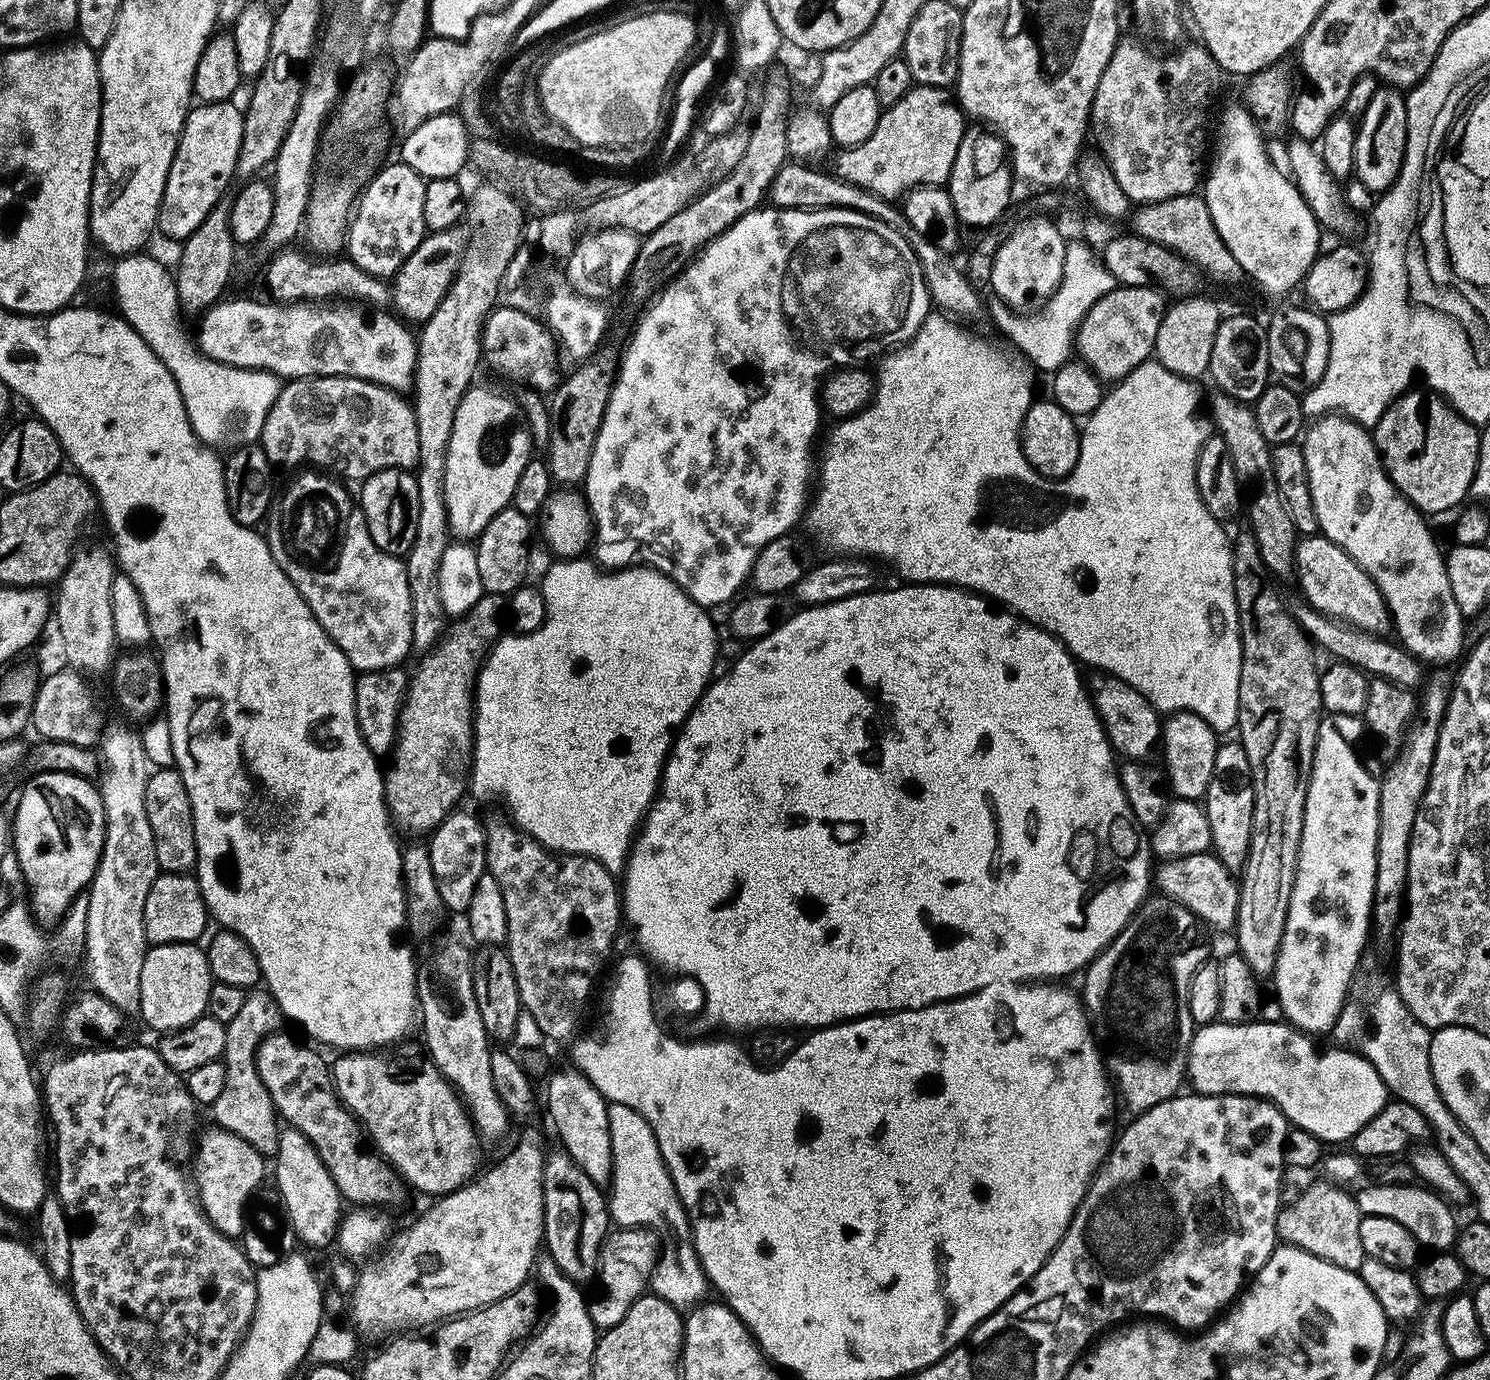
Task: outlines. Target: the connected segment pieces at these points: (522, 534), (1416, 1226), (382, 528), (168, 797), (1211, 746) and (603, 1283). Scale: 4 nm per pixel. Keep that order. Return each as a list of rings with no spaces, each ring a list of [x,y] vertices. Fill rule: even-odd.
[[[509,506],[480,535],[475,545],[476,580],[487,595],[510,598],[529,583],[528,571],[532,568],[532,524],[533,517]]]
[[[1391,1182],[1387,1183],[1386,1186],[1378,1184],[1374,1188],[1361,1187],[1359,1189],[1361,1192],[1357,1191],[1355,1193],[1361,1217],[1377,1216],[1378,1218],[1393,1219],[1394,1222],[1398,1222],[1399,1226],[1404,1227],[1416,1239],[1416,1243],[1421,1249],[1426,1250],[1426,1248],[1429,1248],[1427,1251],[1432,1254],[1451,1253],[1455,1249],[1458,1239],[1456,1216],[1452,1213],[1454,1211],[1453,1205],[1445,1200],[1443,1196],[1433,1192],[1426,1186],[1416,1187],[1412,1184],[1393,1184]]]
[[[387,469],[364,481],[360,489],[358,508],[366,518],[370,538],[378,542],[378,550],[391,556],[407,557],[418,538],[420,521],[420,491],[416,476],[411,471]]]
[[[153,771],[146,786],[146,814],[150,814],[150,827],[154,830],[154,846],[158,846],[161,873],[191,873],[198,858],[198,838],[194,830],[194,810],[190,794],[179,771]]]
[[[1178,712],[1169,715],[1162,724],[1162,753],[1164,764],[1168,767],[1170,792],[1176,800],[1203,801],[1210,790],[1210,778],[1214,778],[1214,761],[1218,759],[1218,750],[1222,743],[1221,737],[1202,718],[1192,712]]]
[[[620,1228],[609,1235],[608,1240],[604,1243],[604,1249],[600,1251],[600,1266],[598,1269],[598,1284],[600,1280],[600,1293],[593,1299],[588,1306],[588,1312],[592,1315],[592,1320],[596,1323],[597,1329],[607,1330],[618,1326],[626,1314],[630,1314],[630,1306],[638,1302],[649,1291],[652,1283],[652,1275],[656,1272],[656,1267],[660,1261],[660,1250],[662,1240],[657,1233],[647,1228]]]

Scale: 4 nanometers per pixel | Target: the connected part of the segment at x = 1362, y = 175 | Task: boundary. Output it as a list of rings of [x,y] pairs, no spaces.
[[[1381,87],[1374,94],[1366,114],[1358,121],[1354,146],[1354,176],[1374,194],[1390,192],[1403,170],[1407,156],[1407,99],[1395,88]]]

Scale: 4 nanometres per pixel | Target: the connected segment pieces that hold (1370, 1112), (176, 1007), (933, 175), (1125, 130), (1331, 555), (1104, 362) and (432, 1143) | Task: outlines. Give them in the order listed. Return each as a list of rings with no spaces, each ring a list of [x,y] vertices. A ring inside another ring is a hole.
[[[1279,1022],[1280,1024],[1260,1024],[1256,1028],[1256,1044],[1200,1044],[1193,1043],[1192,1055],[1188,1065],[1188,1076],[1190,1084],[1193,1084],[1195,1091],[1202,1096],[1247,1096],[1249,1094],[1258,1093],[1261,1100],[1271,1100],[1273,1104],[1279,1106],[1289,1121],[1299,1131],[1314,1134],[1325,1145],[1344,1144],[1355,1141],[1357,1134],[1362,1130],[1362,1126],[1366,1126],[1366,1122],[1370,1122],[1379,1112],[1381,1112],[1387,1104],[1390,1103],[1390,1093],[1388,1087],[1382,1082],[1382,1078],[1378,1074],[1378,1070],[1363,1055],[1355,1056],[1352,1052],[1343,1052],[1340,1048],[1324,1048],[1319,1052],[1316,1049],[1317,1041],[1313,1037],[1305,1036],[1303,1032],[1299,1032],[1297,1028],[1292,1027],[1287,1022]]]
[[[199,943],[194,944],[157,944],[149,947],[146,963],[142,966],[142,998],[140,999],[139,1019],[145,1020],[159,1034],[181,1032],[203,1016],[208,1015],[210,990],[214,983],[210,970],[210,958]]]
[[[913,87],[902,102],[881,115],[870,142],[839,153],[835,175],[889,202],[899,201],[916,188],[947,185],[966,135],[964,124],[964,110],[951,91]]]
[[[1124,38],[1114,50],[1110,66],[1106,66],[1106,74],[1102,74],[1102,82],[1096,91],[1092,120],[1104,135],[1108,150],[1106,160],[1125,191],[1125,198],[1133,205],[1145,206],[1191,196],[1197,191],[1196,187],[1201,187],[1200,163],[1204,160],[1204,143],[1208,140],[1208,111],[1216,96],[1218,69],[1214,58],[1203,46],[1188,48],[1181,56],[1172,56],[1169,60],[1155,60],[1147,52],[1149,49],[1140,44]]]
[[[1323,534],[1301,539],[1297,543],[1295,579],[1300,580],[1300,588],[1304,591],[1305,598],[1303,599],[1306,604],[1315,608],[1321,615],[1331,617],[1335,621],[1343,622],[1345,625],[1366,633],[1380,634],[1384,632],[1382,631],[1384,627],[1389,627],[1388,604],[1379,586],[1369,578],[1362,566],[1358,566],[1358,562],[1354,562],[1354,558],[1350,558],[1350,554],[1346,554],[1346,550],[1342,550],[1334,542],[1327,540]]]
[[[1117,287],[1080,323],[1074,345],[1079,359],[1101,382],[1125,380],[1135,368],[1141,368],[1155,357],[1158,332],[1169,307],[1165,293],[1155,287]]]
[[[408,1046],[397,1047],[391,1054],[377,1054],[369,1050],[341,1055],[344,1057],[331,1065],[334,1091],[341,1104],[359,1120],[371,1147],[384,1157],[409,1189],[417,1188],[431,1198],[443,1198],[464,1187],[481,1171],[482,1141],[460,1093],[451,1082],[421,1049],[420,1053],[416,1048],[404,1047]]]

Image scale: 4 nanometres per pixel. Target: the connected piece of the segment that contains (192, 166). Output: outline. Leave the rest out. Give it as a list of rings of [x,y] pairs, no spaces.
[[[235,103],[203,104],[193,107],[189,112],[184,129],[180,135],[180,145],[174,158],[174,166],[170,170],[170,178],[164,191],[164,205],[160,211],[159,235],[168,240],[183,242],[190,239],[194,230],[210,218],[210,214],[222,203],[231,186],[237,179],[236,167],[242,154],[242,134],[244,133],[244,112],[235,108]]]

